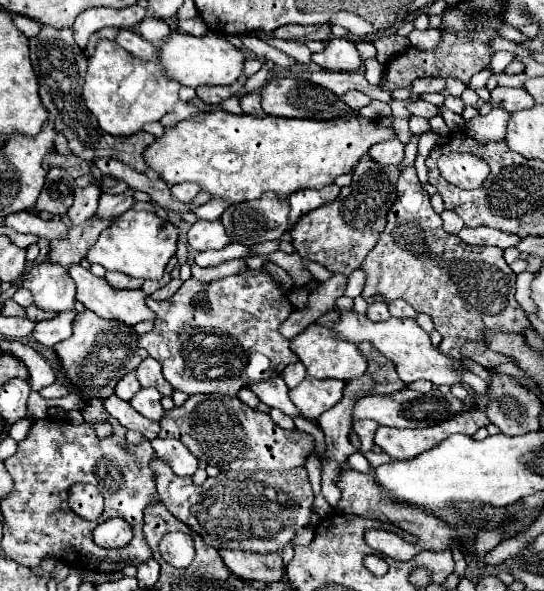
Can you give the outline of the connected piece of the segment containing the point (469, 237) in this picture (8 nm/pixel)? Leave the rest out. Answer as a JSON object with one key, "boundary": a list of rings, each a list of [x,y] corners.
{"boundary":[[[462,228],[462,232],[458,234],[466,244],[472,246],[498,246],[502,250],[516,246],[520,242],[518,236],[514,234],[506,234],[502,230],[496,228]]]}

